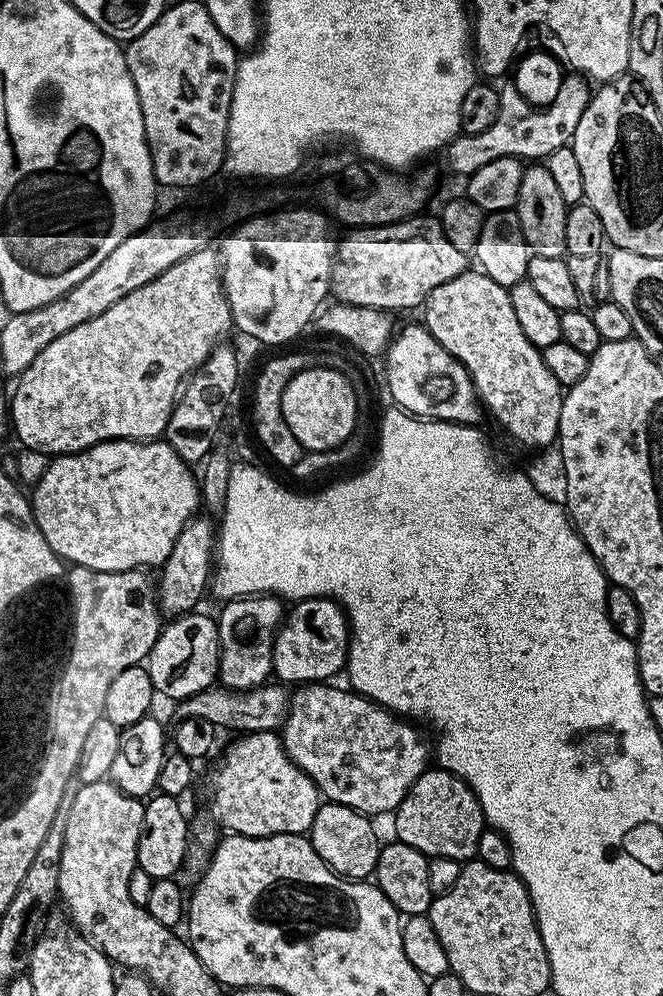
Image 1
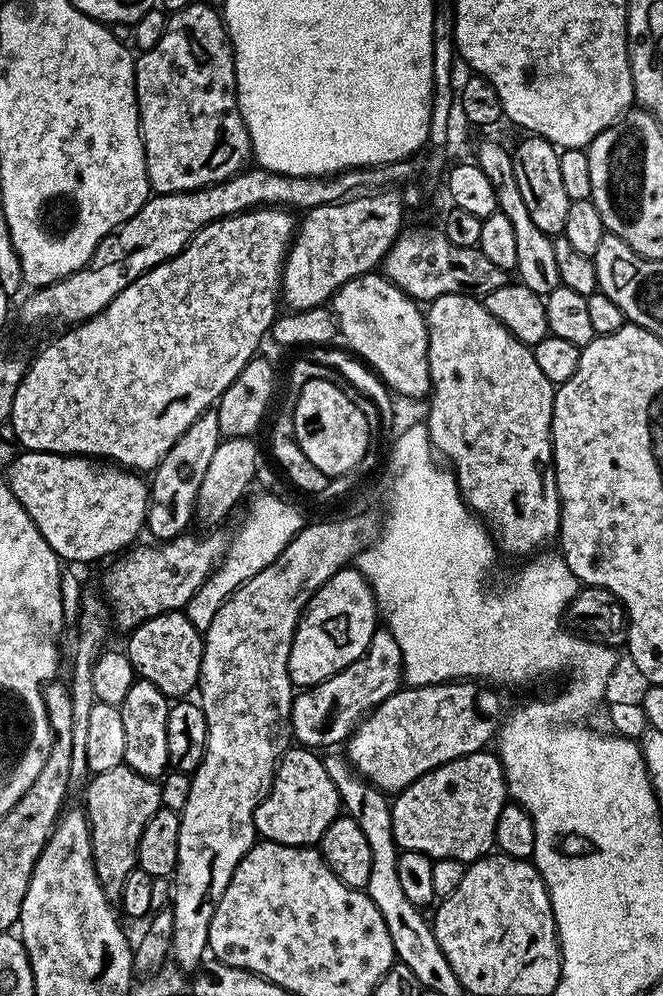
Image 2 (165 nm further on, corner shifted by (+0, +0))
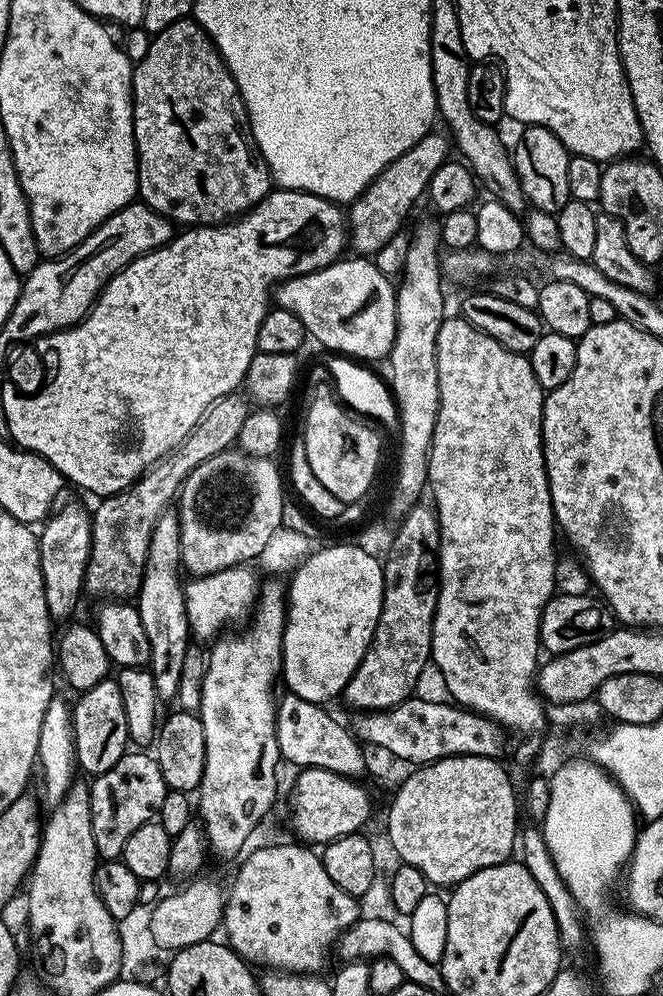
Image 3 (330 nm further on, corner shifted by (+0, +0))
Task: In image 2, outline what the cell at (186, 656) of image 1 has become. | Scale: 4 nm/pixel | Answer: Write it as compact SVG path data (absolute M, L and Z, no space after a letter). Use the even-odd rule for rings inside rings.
M183 611L163 612L131 629L127 636L126 655L139 679L149 680L169 698L187 697L184 695L199 685L204 638Z

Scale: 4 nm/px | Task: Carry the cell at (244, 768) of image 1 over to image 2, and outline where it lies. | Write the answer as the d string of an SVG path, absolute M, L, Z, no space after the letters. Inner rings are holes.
M303 746L289 747L276 765L276 777L268 797L256 808L254 822L257 833L273 844L295 844L312 846L341 815L340 795L326 774L324 761L313 749ZM317 756L317 757L316 757Z

